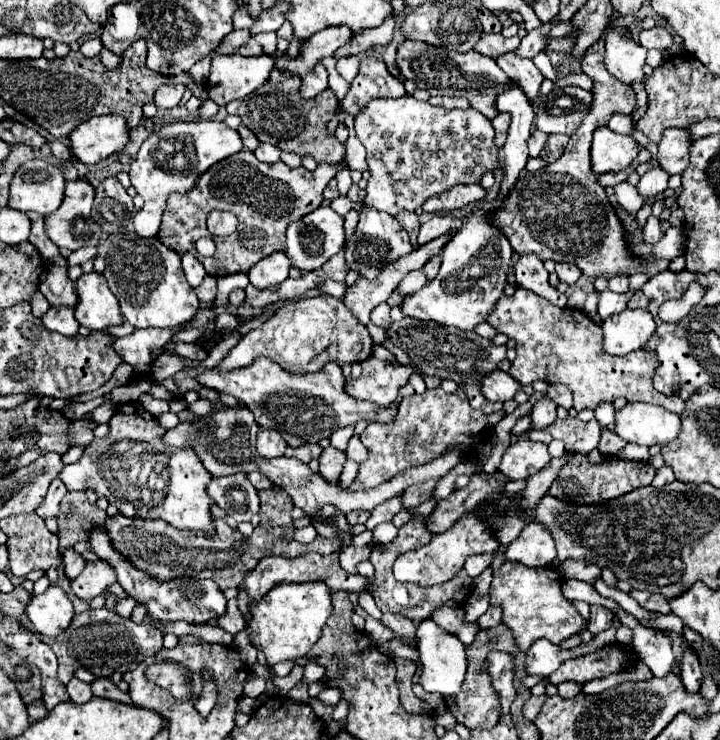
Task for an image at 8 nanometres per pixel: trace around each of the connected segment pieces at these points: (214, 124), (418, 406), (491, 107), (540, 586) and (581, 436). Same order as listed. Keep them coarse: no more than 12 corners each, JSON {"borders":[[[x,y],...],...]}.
{"borders":[[[217,120],[173,122],[129,164],[145,206],[133,216],[155,238],[171,192],[189,192],[215,162],[243,150]],[[461,390],[405,396],[361,432],[355,484],[383,484],[453,446],[477,448],[485,416]],[[403,40],[397,66],[431,96],[483,116],[511,80],[489,56]],[[505,562],[491,604],[525,652],[579,634],[585,618],[553,566]],[[567,416],[553,422],[553,438],[571,452],[599,444],[597,420]]]}

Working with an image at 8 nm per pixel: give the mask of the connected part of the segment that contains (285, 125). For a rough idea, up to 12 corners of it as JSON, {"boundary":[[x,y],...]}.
{"boundary":[[273,68],[245,98],[243,124],[259,142],[341,164],[345,146],[325,132],[331,88],[303,100],[301,80]]}

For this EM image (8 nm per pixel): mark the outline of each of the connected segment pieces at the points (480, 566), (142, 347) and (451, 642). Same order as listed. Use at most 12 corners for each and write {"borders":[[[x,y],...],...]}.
{"borders":[[[493,554],[469,556],[465,570],[479,576],[493,562]],[[177,328],[135,330],[115,340],[115,350],[135,368],[149,370],[151,352]],[[431,618],[417,626],[421,686],[453,696],[467,658],[463,642]]]}

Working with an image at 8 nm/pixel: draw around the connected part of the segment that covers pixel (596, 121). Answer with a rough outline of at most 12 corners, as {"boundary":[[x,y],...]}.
{"boundary":[[583,56],[593,106],[561,158],[523,170],[491,224],[517,254],[589,276],[643,266],[597,174],[591,136],[635,94]]}

